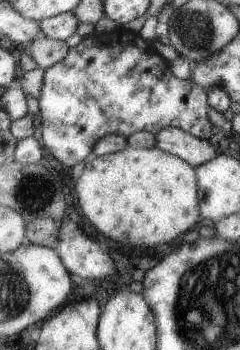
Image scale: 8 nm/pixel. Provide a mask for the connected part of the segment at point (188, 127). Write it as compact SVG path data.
M119 28L114 33L101 33L97 34L93 32L90 35L85 35L77 45L69 47L68 51L64 54L62 59L59 59L55 64L47 67L43 73L42 85L40 93L37 98L39 114L41 115L41 144L43 148L49 150L53 158L56 158L64 166L73 166L81 160L86 160L89 157L90 150L94 145L94 142L103 135L109 133L120 134L127 138L130 134L137 131L149 131L151 134L155 134L162 127L177 127L184 130L187 134L201 139L213 140L211 134L212 124L207 119L207 99L206 90L195 83L187 79L178 79L171 74L169 66L164 63L164 60L159 56L151 42L144 41L139 37L138 33L133 31L127 31L123 28Z

